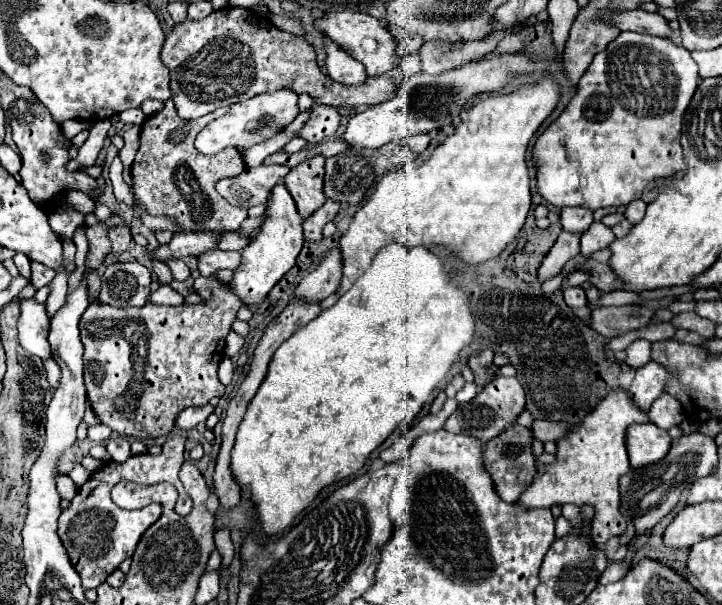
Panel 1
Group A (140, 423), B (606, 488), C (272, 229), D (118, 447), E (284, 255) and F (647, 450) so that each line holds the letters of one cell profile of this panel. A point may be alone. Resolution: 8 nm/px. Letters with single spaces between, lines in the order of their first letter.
A
B
C E
D
F

